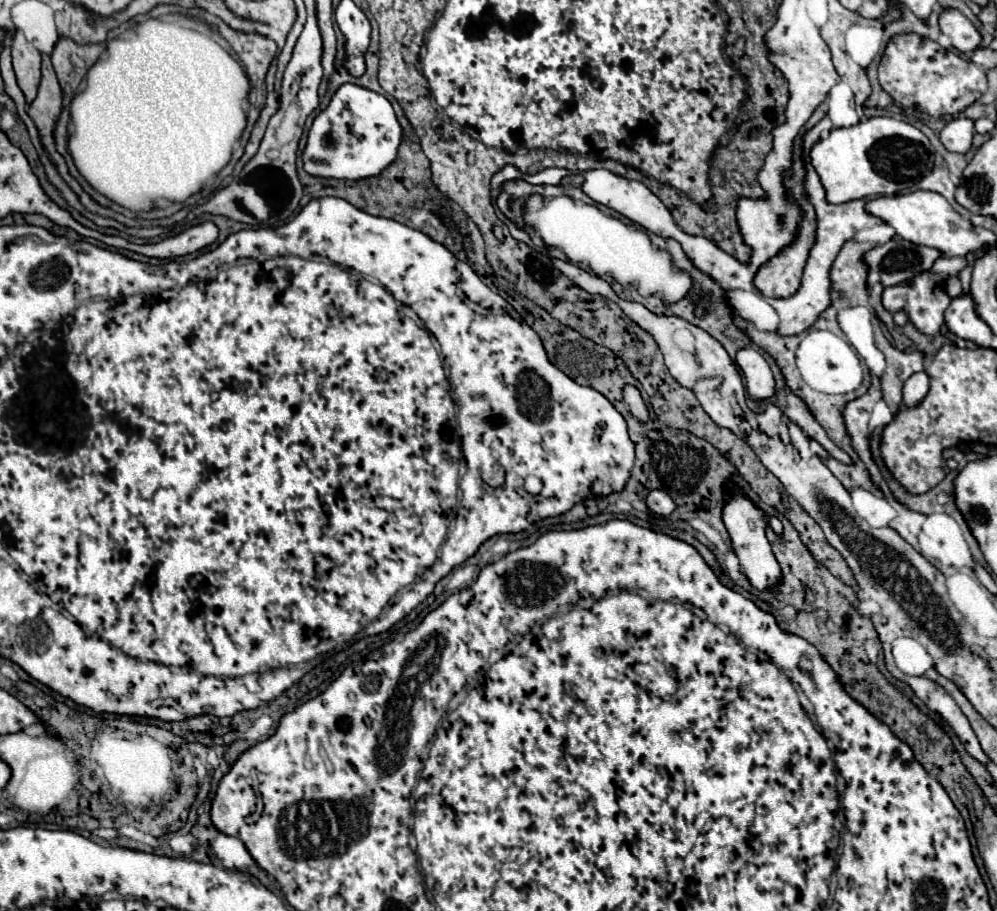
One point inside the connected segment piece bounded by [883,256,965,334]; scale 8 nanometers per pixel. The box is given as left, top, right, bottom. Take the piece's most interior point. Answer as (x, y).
(925, 300)

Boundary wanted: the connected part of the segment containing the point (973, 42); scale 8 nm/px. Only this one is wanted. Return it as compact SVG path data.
M957 8L941 10L939 28L943 34L947 34L951 38L953 46L965 54L973 52L981 42L981 36L979 36L977 28L973 26L973 22L969 18L965 18Z

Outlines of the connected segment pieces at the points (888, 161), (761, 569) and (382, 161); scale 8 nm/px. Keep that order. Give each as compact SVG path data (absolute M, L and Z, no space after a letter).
M867 118L851 128L835 128L811 150L811 162L827 190L831 204L843 204L867 196L893 196L915 188L933 170L929 138L915 126L889 118Z
M723 484L723 492L727 492L727 504L723 506L723 522L725 522L733 550L741 562L745 576L759 590L775 586L781 580L781 574L779 574L779 564L771 552L771 544L769 544L765 532L770 527L776 534L780 535L783 532L781 521L775 516L769 516L765 510L757 508L747 496L743 496L741 486L735 484L735 488L731 488L731 484Z
M357 84L341 86L329 106L313 120L303 152L303 168L307 174L321 178L371 178L395 160L401 138L401 124L385 96Z

